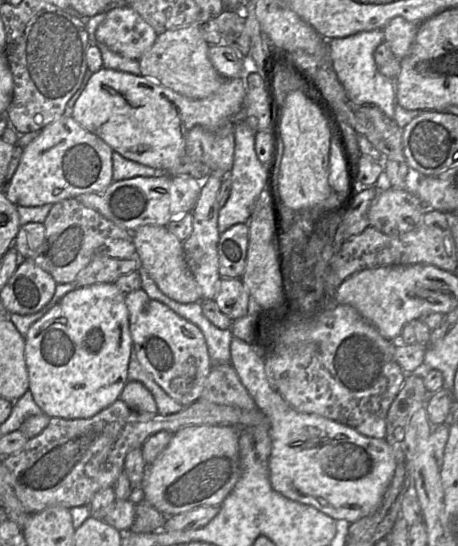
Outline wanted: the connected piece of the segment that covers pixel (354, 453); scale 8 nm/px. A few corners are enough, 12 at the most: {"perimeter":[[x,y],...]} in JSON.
{"perimeter":[[258,342],[231,365],[269,420],[272,488],[337,522],[375,512],[386,440],[296,411]]}

